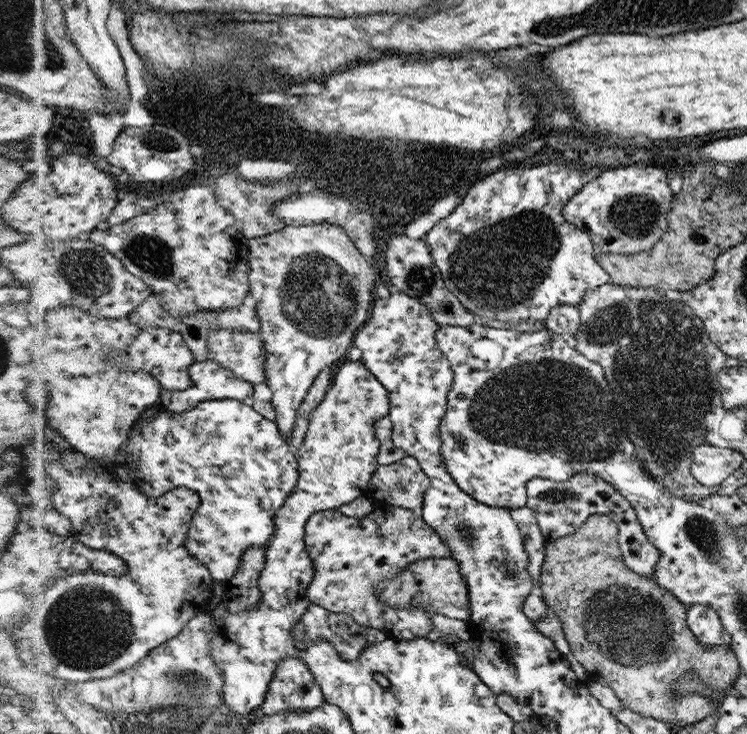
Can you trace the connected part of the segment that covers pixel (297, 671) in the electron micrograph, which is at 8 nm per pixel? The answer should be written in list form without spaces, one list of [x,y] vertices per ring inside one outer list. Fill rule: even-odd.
[[[285,658],[282,661],[269,689],[262,707],[265,714],[272,716],[291,710],[310,712],[324,703],[319,682],[299,658]]]

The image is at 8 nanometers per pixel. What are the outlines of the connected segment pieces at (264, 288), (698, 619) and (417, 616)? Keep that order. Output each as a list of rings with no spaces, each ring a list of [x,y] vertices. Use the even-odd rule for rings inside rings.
[[[311,223],[284,226],[281,231],[249,239],[251,253],[251,294],[257,300],[262,319],[262,340],[267,356],[267,385],[273,391],[278,425],[288,440],[297,424],[297,410],[309,393],[317,376],[351,348],[354,332],[369,320],[376,270],[364,260],[349,235],[339,224]]]
[[[706,605],[688,606],[688,625],[697,641],[704,646],[731,642],[731,636],[722,626],[718,613]]]
[[[377,507],[362,518],[342,514],[338,509],[314,513],[310,526],[305,526],[306,551],[318,566],[314,582],[310,582],[308,597],[311,604],[331,613],[349,614],[358,624],[375,628],[397,640],[416,640],[434,636],[430,612],[421,606],[392,608],[375,595],[375,586],[395,577],[411,562],[425,558],[448,558],[452,551],[442,543],[442,536],[421,517],[419,511],[402,507]]]

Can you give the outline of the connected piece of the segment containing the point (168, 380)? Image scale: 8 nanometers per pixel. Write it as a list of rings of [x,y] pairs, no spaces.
[[[150,327],[138,335],[137,341],[131,344],[128,354],[118,353],[116,356],[110,357],[109,360],[118,366],[133,366],[138,371],[151,372],[161,382],[163,392],[188,390],[193,385],[191,366],[198,361],[181,332],[168,328]]]

